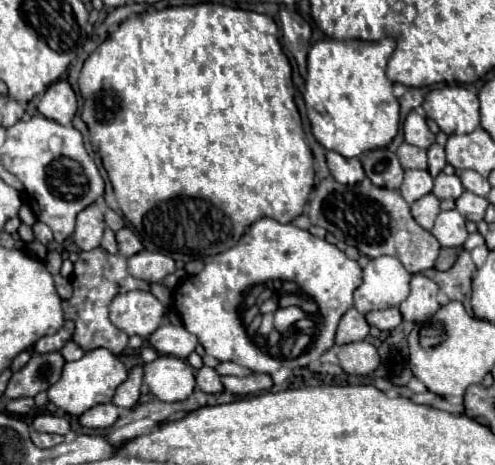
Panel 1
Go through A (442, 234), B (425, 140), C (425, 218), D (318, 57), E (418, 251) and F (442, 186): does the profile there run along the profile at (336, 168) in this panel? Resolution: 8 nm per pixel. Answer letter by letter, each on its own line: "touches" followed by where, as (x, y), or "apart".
A: apart
B: apart
C: apart
D: touches (342, 154)
E: touches (344, 184)
F: apart

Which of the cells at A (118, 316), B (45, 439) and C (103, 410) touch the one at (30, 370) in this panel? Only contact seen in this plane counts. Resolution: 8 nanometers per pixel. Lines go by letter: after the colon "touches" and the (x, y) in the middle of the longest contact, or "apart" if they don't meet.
A: apart
B: apart
C: apart

